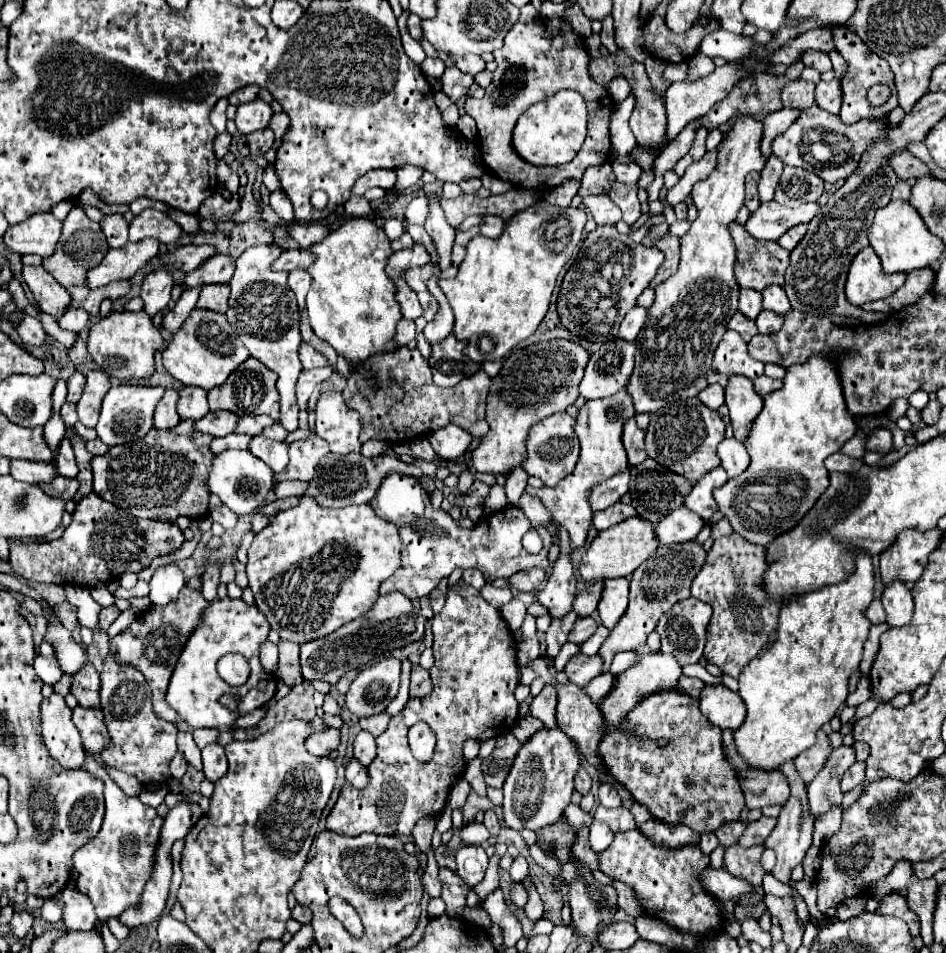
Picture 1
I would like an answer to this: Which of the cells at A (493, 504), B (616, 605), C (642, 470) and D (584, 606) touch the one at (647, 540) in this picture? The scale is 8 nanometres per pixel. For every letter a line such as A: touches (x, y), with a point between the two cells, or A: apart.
A: apart
B: touches (614, 577)
C: touches (646, 520)
D: touches (594, 583)

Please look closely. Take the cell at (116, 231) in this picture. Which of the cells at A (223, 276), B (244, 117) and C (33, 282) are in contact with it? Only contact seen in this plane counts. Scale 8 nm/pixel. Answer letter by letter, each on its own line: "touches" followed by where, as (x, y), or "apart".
A: apart
B: apart
C: apart

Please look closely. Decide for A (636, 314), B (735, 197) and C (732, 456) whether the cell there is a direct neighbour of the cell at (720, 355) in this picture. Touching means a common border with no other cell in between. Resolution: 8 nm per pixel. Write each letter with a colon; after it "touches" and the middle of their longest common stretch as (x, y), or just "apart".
A: apart
B: touches (713, 356)
C: apart

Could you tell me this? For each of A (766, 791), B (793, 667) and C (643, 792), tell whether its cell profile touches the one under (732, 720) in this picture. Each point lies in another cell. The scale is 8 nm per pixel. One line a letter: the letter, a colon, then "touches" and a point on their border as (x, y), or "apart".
A: apart
B: touches (745, 709)
C: touches (707, 718)

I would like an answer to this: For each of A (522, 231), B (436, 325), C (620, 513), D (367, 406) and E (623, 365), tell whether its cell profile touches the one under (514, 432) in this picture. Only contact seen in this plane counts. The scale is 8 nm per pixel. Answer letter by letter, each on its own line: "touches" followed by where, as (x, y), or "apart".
A: touches (510, 353)
B: apart
C: apart
D: touches (485, 410)
E: touches (583, 374)

